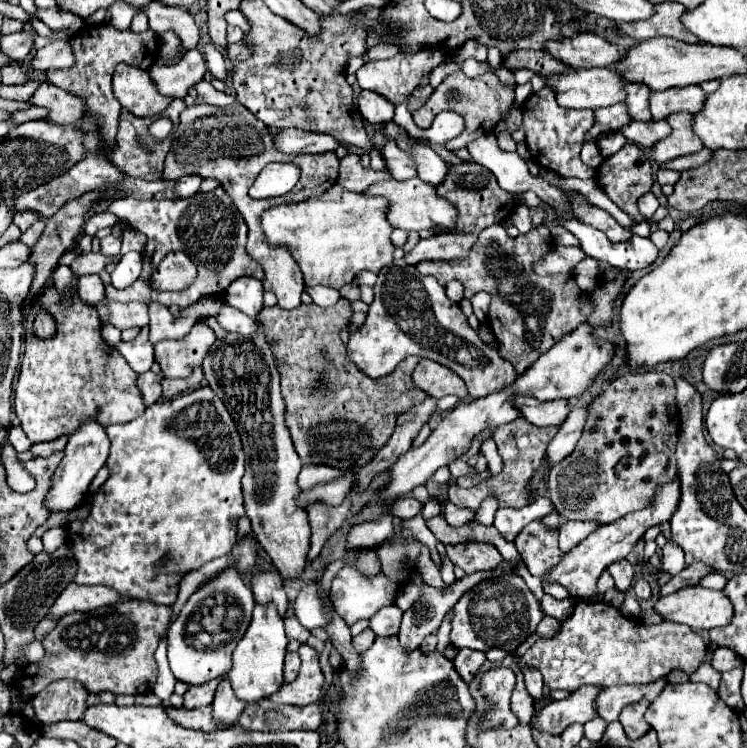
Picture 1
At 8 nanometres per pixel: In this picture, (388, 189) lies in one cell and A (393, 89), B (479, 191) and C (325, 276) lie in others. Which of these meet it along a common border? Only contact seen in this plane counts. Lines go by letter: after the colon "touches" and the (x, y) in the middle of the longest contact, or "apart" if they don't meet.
A: apart
B: touches (450, 205)
C: touches (385, 206)

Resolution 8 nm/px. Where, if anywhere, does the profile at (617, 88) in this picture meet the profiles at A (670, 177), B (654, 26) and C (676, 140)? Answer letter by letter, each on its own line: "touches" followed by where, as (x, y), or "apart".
A: apart
B: apart
C: apart

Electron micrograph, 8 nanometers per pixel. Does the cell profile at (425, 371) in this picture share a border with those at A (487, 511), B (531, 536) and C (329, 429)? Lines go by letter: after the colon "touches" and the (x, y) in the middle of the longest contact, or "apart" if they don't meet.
A: apart
B: apart
C: touches (413, 381)

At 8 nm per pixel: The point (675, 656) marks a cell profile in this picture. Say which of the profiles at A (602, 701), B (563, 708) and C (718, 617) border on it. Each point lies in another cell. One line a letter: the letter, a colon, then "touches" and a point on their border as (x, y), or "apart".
A: touches (634, 684)
B: touches (587, 685)
C: touches (681, 624)

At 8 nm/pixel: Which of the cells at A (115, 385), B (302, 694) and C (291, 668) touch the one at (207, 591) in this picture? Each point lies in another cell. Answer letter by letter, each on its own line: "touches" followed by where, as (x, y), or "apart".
A: apart
B: apart
C: apart

